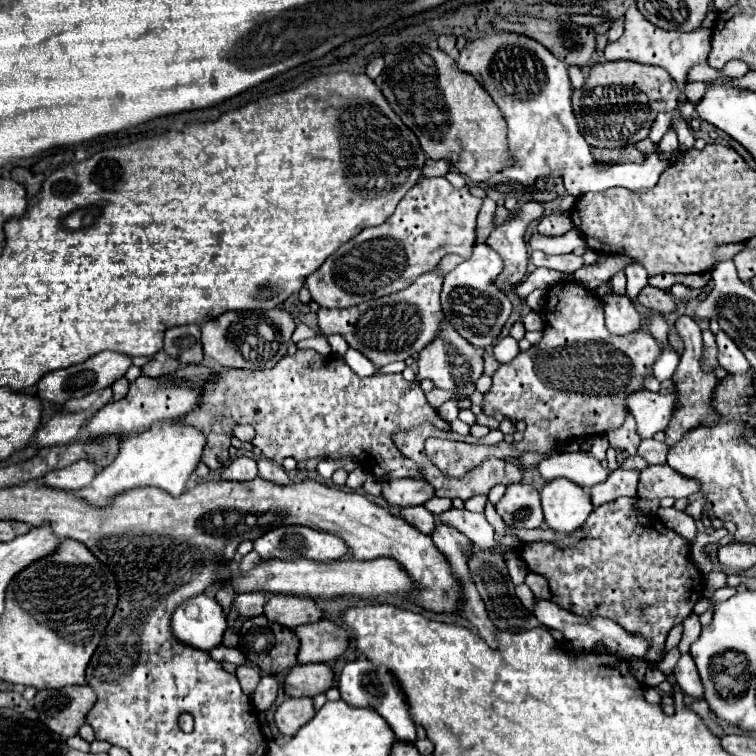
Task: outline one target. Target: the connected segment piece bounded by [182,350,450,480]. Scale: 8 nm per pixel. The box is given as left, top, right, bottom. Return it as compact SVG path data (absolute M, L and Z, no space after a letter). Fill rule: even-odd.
M298 350L294 356L284 356L274 368L270 370L220 370L220 384L208 392L208 404L200 412L192 412L192 416L186 416L182 422L192 424L194 428L200 428L204 434L214 436L204 448L202 462L210 470L218 470L228 464L230 454L230 438L234 426L240 424L250 424L256 430L256 436L252 444L262 450L266 458L270 458L276 464L282 464L284 458L294 458L294 460L308 460L316 456L326 456L326 458L344 458L350 456L362 464L362 468L376 478L386 478L386 476L398 476L398 478L408 478L408 476L422 476L420 470L416 470L416 464L412 464L408 458L404 458L396 444L392 444L392 434L398 430L410 430L416 424L434 424L436 416L436 426L442 430L450 430L450 424L444 422L438 412L426 402L426 396L416 382L406 382L402 374L388 374L388 376L358 376L354 374L340 358L336 356L320 356L314 350Z

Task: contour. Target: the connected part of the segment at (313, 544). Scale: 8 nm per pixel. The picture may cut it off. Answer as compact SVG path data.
M280 526L262 534L254 542L260 558L268 556L308 556L310 560L338 560L348 552L348 546L334 534L306 526Z

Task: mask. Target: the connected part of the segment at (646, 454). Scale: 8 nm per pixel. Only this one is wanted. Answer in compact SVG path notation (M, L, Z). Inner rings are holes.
M642 440L638 446L638 454L648 462L648 464L666 464L666 452L668 446L664 442L656 440Z

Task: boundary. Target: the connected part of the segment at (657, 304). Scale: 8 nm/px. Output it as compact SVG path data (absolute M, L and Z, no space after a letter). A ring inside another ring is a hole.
M646 286L640 292L638 302L644 304L650 312L658 312L658 314L664 314L664 316L668 316L668 314L672 314L676 310L674 298L668 292L664 292L660 288L652 288L652 286Z

